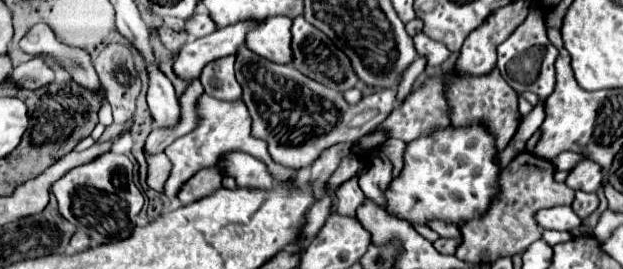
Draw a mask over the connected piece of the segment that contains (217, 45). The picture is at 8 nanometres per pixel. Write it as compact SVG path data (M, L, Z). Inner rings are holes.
M256 20L250 24L234 24L230 28L222 28L222 32L212 32L202 40L188 40L180 48L180 54L172 66L174 74L186 82L198 80L208 62L234 54L238 46L242 46L248 28L254 28L254 24Z

